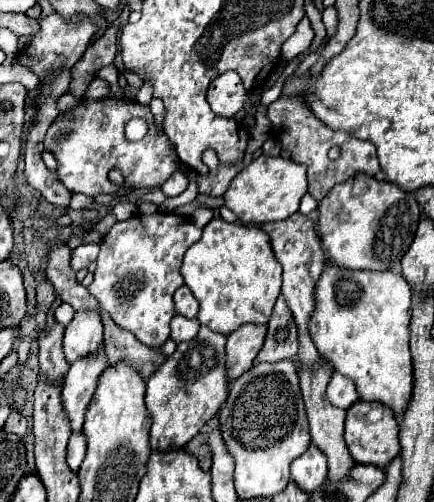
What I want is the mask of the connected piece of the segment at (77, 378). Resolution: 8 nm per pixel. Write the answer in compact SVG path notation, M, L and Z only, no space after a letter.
M104 345L100 347L100 353L96 353L96 357L80 357L80 361L74 361L70 365L70 371L64 379L62 401L72 431L82 431L86 407L96 391L98 377L106 369L106 365L108 363L106 363Z

